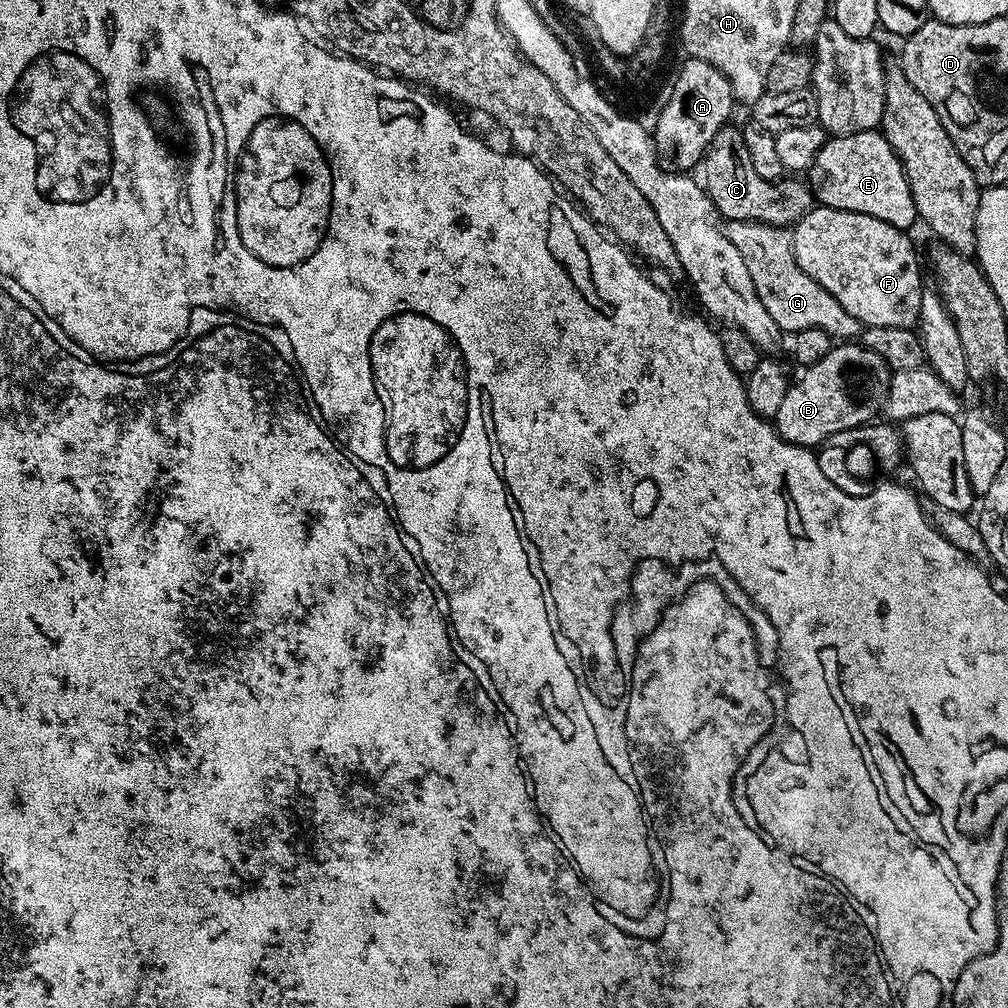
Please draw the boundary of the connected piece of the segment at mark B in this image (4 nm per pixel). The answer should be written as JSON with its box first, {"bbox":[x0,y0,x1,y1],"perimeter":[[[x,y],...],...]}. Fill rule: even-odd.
{"bbox":[774,342,893,449],"perimeter":[[[860,342],[837,343],[820,362],[807,365],[803,372],[804,377],[797,384],[796,381],[789,383],[786,399],[778,410],[774,427],[786,442],[810,449],[823,445],[827,436],[833,436],[842,430],[871,425],[877,419],[875,416],[881,415],[893,374],[885,360],[878,358],[874,350],[864,347]]]}

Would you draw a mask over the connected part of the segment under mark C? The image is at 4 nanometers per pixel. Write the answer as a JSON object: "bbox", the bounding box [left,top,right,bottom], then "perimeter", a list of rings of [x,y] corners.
{"bbox":[702,126,814,228],"perimeter":[[[725,126],[714,134],[712,145],[702,161],[704,176],[702,183],[708,197],[712,199],[712,205],[717,213],[725,221],[749,220],[750,222],[762,222],[773,224],[776,228],[788,228],[795,226],[808,209],[813,207],[814,197],[812,189],[800,178],[785,179],[784,192],[779,183],[761,178],[754,170],[754,162],[750,158],[750,150],[744,141],[743,131],[738,127]]]}

